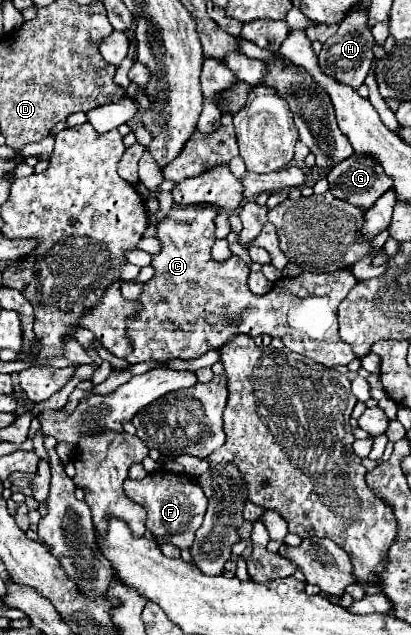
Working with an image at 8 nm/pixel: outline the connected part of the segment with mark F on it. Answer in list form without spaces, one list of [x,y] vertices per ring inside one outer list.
[[[156,472],[148,474],[144,480],[124,480],[124,492],[138,504],[142,504],[148,512],[146,528],[154,536],[162,536],[168,544],[176,548],[190,548],[194,542],[194,534],[204,520],[204,512],[208,508],[208,498],[204,496],[202,488],[196,486],[196,480],[186,474],[172,474],[172,472]]]

